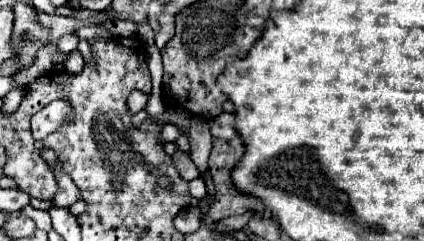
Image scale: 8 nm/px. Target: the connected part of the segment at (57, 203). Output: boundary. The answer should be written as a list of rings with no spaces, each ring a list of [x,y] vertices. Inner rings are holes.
[[[62,167],[54,169],[54,177],[58,181],[58,191],[56,195],[50,199],[52,207],[70,207],[72,203],[76,203],[80,199],[80,191],[78,187],[72,183],[72,179],[62,171]]]

